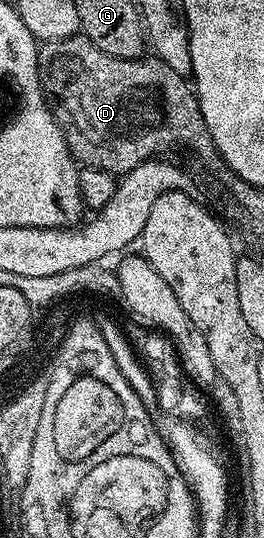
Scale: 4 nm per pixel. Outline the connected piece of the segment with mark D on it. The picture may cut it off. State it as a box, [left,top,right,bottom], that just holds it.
[38,34,220,178]

